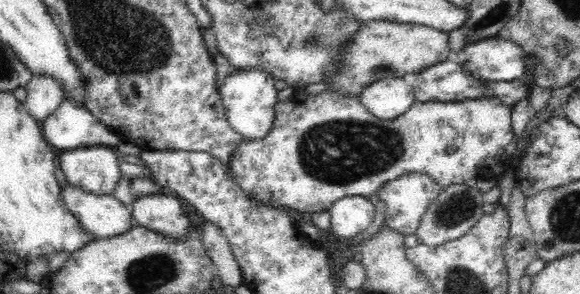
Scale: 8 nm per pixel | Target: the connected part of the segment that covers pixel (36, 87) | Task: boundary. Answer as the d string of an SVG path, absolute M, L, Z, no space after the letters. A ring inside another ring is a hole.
M34 74L25 89L27 95L24 106L34 120L40 123L64 100L63 90L58 81L45 74Z

